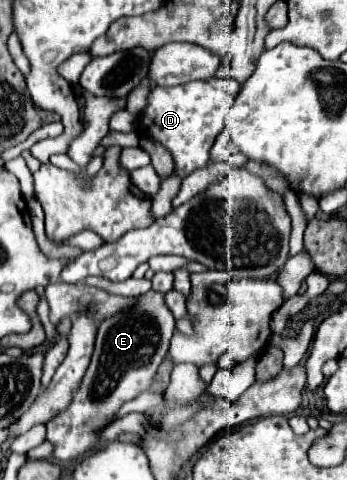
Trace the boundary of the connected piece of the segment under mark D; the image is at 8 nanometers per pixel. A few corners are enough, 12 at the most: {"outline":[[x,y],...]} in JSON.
{"outline":[[239,84],[153,88],[139,132],[185,178],[209,164]]}

